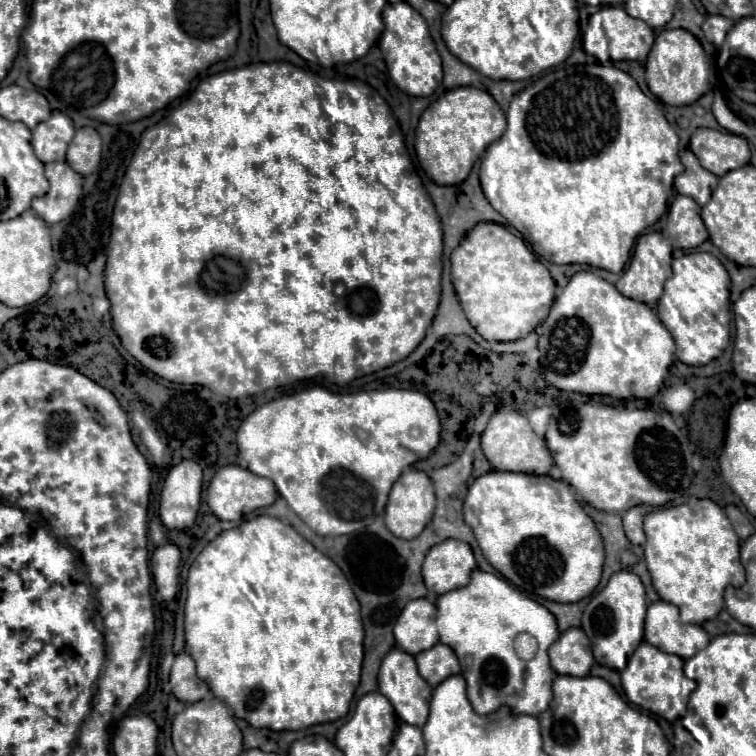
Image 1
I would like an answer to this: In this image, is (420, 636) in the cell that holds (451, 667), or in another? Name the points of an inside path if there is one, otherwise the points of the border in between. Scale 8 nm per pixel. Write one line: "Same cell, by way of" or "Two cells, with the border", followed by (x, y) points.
Two cells, with the border (415, 657), (419, 652), (429, 650), (429, 648), (438, 644)

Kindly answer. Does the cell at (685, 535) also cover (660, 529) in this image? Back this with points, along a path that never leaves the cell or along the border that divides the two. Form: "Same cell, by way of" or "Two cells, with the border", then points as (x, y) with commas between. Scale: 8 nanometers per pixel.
Same cell, by way of (673, 533)

